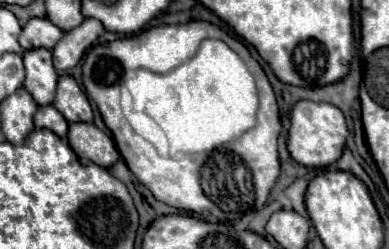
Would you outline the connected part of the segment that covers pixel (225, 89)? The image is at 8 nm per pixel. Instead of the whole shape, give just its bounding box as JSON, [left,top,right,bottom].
[83,21,283,221]

